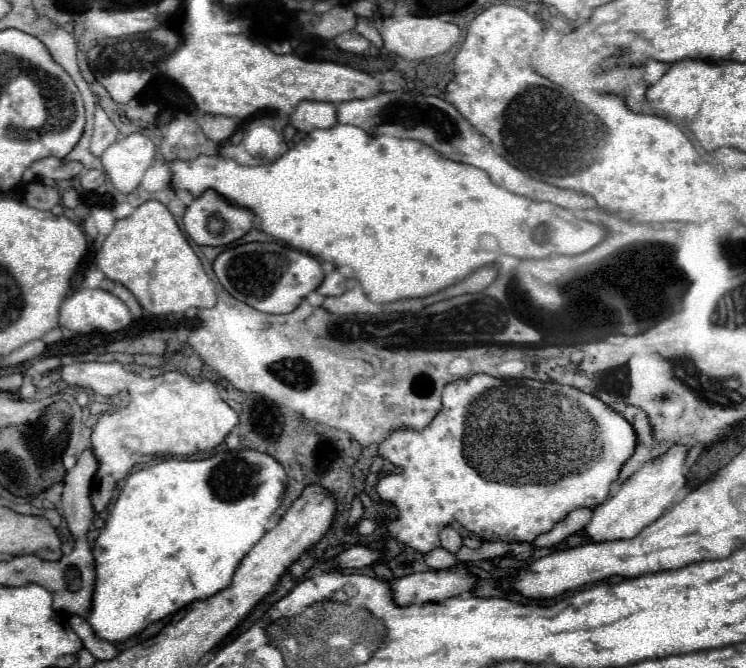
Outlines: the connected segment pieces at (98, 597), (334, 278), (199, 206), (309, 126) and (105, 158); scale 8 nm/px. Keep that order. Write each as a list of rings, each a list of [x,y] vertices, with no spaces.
[[[252,449],[218,451],[208,459],[200,459],[196,455],[186,458],[168,455],[134,465],[130,473],[122,481],[118,481],[118,486],[116,485],[118,487],[118,499],[114,503],[114,509],[112,509],[108,521],[106,521],[106,527],[100,531],[100,535],[94,543],[94,549],[92,549],[94,561],[96,561],[96,587],[94,587],[94,595],[92,595],[92,613],[88,617],[88,623],[96,631],[96,637],[110,641],[110,643],[124,643],[126,639],[142,633],[150,623],[160,621],[160,619],[180,611],[184,605],[198,601],[198,599],[212,597],[214,593],[228,587],[238,563],[260,541],[260,537],[266,533],[264,527],[266,527],[268,519],[280,507],[282,493],[284,493],[284,487],[286,487],[284,479],[286,479],[286,475],[284,475],[284,469],[280,467],[280,463],[276,463],[270,455],[264,455],[264,453],[258,453],[258,451],[252,451]]]
[[[334,269],[332,273],[328,273],[322,281],[322,285],[316,289],[320,295],[342,295],[346,291],[346,279],[344,275],[340,275],[338,269]]]
[[[206,191],[204,195],[196,197],[184,215],[184,229],[190,239],[198,245],[228,245],[242,235],[246,235],[254,225],[254,213],[242,207],[234,207],[224,201],[216,191]]]
[[[304,101],[290,115],[290,123],[304,133],[310,133],[314,129],[330,129],[338,123],[336,105],[320,101]]]
[[[132,133],[112,143],[100,159],[112,185],[120,193],[132,193],[140,185],[146,169],[152,165],[154,155],[154,143],[142,133]]]

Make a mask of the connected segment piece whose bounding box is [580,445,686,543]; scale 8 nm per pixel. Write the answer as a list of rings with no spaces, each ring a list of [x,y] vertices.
[[[674,445],[666,455],[648,461],[620,487],[620,491],[614,497],[610,497],[608,501],[604,501],[594,509],[592,519],[580,533],[594,543],[636,537],[646,525],[654,523],[674,503],[676,495],[686,485],[686,477],[682,475],[684,461],[686,461],[686,447],[682,445]]]

